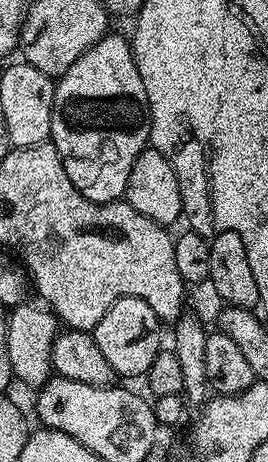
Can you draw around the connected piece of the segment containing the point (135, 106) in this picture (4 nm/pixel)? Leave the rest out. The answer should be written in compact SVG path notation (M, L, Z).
M115 34L103 36L97 44L90 46L90 50L86 50L86 54L82 54L82 58L78 58L78 62L74 62L74 66L70 66L70 70L66 70L64 76L59 77L55 81L55 85L56 93L54 94L50 143L58 150L58 154L62 158L62 166L66 170L70 182L74 182L76 189L90 202L94 202L95 204L111 204L119 201L126 190L126 182L130 182L130 166L134 166L134 158L138 158L138 154L149 147L152 134L152 126L148 119L146 86L142 86L142 74L138 74L138 66L134 66L134 54L132 53L131 43L125 37L123 40L122 37L115 36Z

